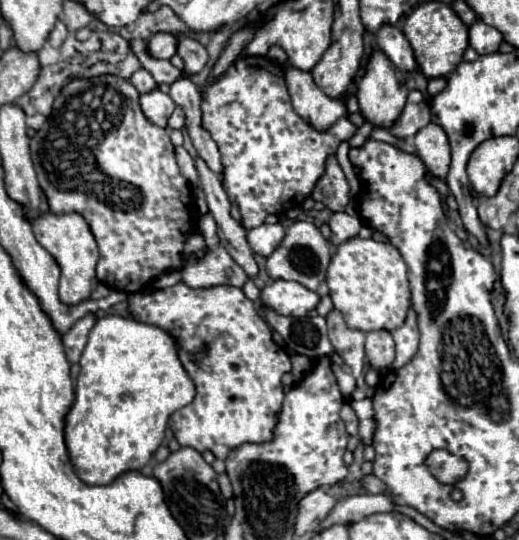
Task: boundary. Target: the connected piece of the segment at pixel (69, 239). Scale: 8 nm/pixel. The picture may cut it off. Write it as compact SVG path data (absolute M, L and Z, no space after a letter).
M41 214L33 222L33 234L37 242L55 258L55 262L61 268L61 280L59 280L59 300L67 306L75 306L91 296L93 284L95 284L95 266L99 258L97 242L87 226L87 222L79 214Z

